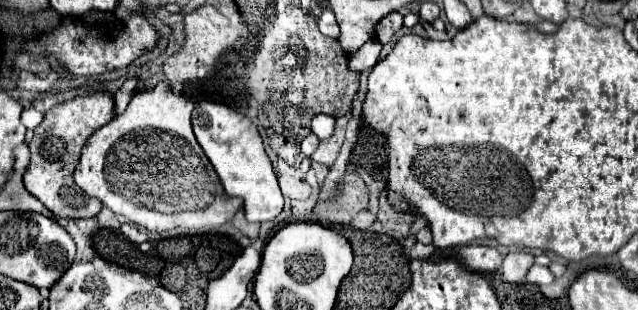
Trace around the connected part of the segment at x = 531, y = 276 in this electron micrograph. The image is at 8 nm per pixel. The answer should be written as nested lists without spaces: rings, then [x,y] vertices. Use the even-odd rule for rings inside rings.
[[[532,265],[528,271],[528,281],[536,283],[536,285],[550,285],[554,281],[554,275],[548,267],[540,267],[540,265]]]

